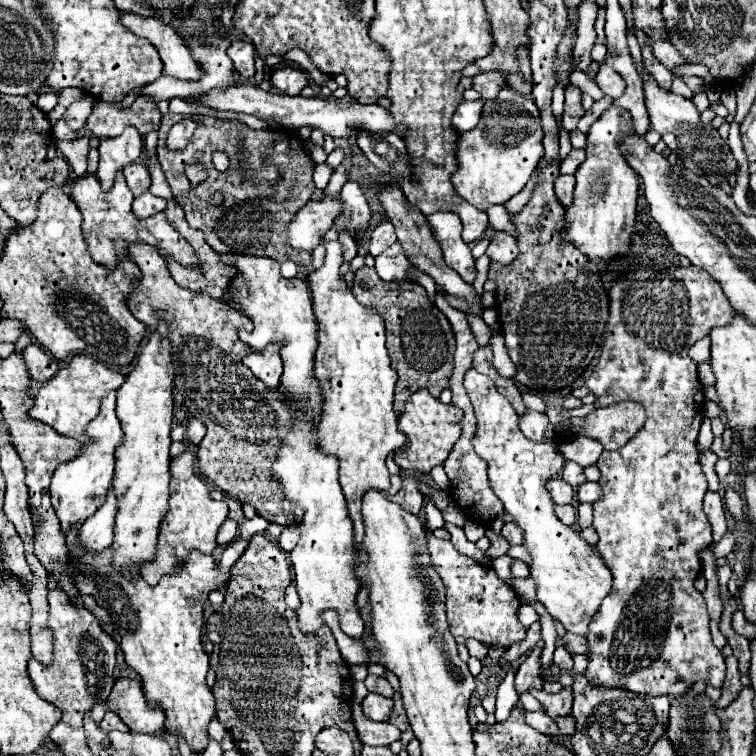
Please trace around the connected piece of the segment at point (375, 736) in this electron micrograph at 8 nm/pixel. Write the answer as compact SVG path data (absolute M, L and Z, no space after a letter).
M352 703L352 719L360 741L364 745L386 747L401 738L400 729L389 722L375 722L368 719L360 704Z

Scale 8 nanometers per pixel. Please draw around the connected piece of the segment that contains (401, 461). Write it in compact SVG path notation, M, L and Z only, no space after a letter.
M418 389L408 397L404 405L404 413L398 417L398 429L408 437L408 449L396 451L394 461L400 469L420 471L426 473L436 465L442 465L442 461L452 451L452 445L460 437L458 421L462 417L462 409L456 409L454 405L446 405L440 399L432 397L426 389Z

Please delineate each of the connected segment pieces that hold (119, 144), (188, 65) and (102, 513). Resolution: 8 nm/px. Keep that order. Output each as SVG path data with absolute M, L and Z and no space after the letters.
M128 127L120 137L110 137L100 141L100 165L98 165L98 179L102 183L102 189L110 189L114 183L114 175L122 171L124 165L136 161L142 153L142 137L136 133L136 129Z
M120 13L120 23L134 35L148 39L156 47L164 63L164 75L186 81L200 77L198 63L190 57L190 51L184 45L182 37L170 25L162 23L156 17L140 17L136 13Z
M108 489L104 505L96 509L96 513L80 525L80 541L84 547L88 547L90 551L102 551L104 547L112 545L116 509L118 503L116 503L114 489Z

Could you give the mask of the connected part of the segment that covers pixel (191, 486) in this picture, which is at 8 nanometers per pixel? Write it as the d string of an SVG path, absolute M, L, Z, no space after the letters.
M184 451L182 455L172 459L170 473L172 473L170 499L168 499L170 507L164 515L164 521L160 523L156 557L142 565L142 577L148 585L156 585L162 575L172 573L172 569L180 561L184 561L192 549L198 549L204 555L210 555L216 547L216 533L228 517L226 501L214 501L210 497L212 483L206 477L200 477L196 469L196 459L190 451Z

